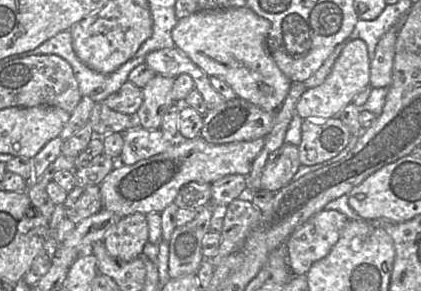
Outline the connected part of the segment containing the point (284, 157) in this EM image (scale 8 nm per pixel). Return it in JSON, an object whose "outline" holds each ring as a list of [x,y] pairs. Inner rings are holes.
{"outline":[[[284,143],[269,155],[261,175],[261,188],[273,193],[289,184],[299,166],[298,146]]]}

